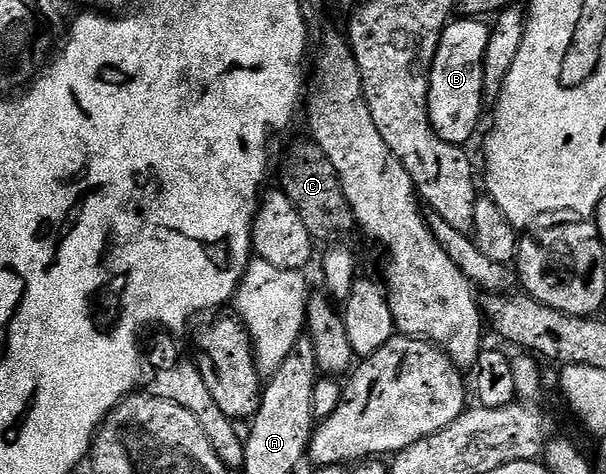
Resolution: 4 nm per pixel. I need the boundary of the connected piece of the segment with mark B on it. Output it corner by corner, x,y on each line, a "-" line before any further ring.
479,18
452,19
447,29
443,31
443,37
437,46
437,54
431,63
427,109
429,110
431,129
437,134
437,138
441,138
445,142
467,146
467,143
474,138
475,131
479,128
479,119
482,118
483,107
485,107
483,98
483,63
485,62
485,52
489,50
490,37
490,27

